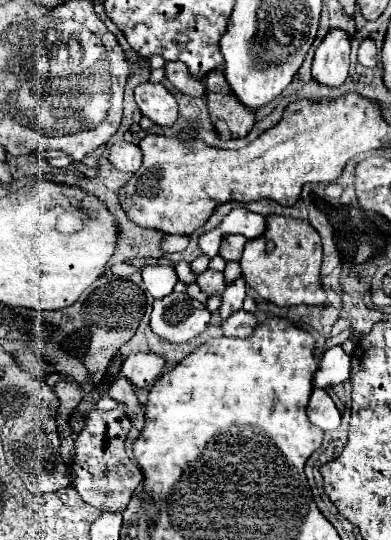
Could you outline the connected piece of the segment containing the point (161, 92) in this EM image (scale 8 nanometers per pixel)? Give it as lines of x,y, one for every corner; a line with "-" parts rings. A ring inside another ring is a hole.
144,82
136,86
136,104
144,116
160,126
170,126
178,116
176,98
160,82

